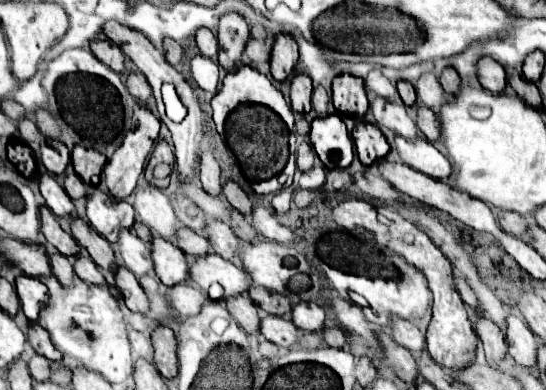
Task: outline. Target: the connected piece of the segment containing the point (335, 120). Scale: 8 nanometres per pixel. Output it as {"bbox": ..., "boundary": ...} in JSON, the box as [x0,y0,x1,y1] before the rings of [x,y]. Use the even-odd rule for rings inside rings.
{"bbox":[310,113,354,167],"boundary":[[[338,113],[326,115],[326,117],[316,117],[312,121],[310,129],[310,143],[314,151],[318,153],[320,161],[328,167],[348,167],[354,157],[352,149],[352,139],[346,131],[346,125]],[[338,157],[338,159],[334,159]]]}

